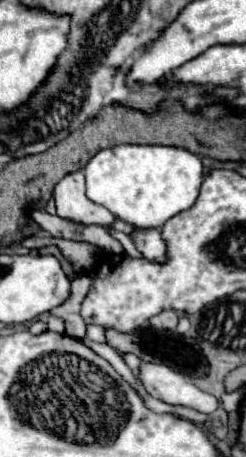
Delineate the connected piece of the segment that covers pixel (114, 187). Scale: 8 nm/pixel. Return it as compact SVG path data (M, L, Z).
M122 144L100 150L84 168L86 196L136 228L162 228L166 220L188 210L198 198L202 162L196 154L174 146Z

